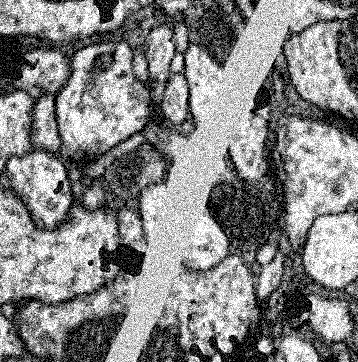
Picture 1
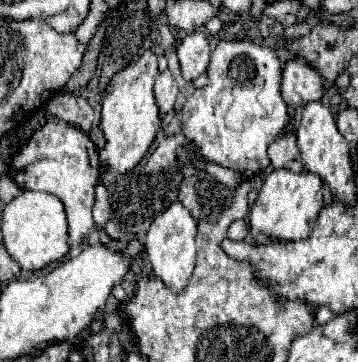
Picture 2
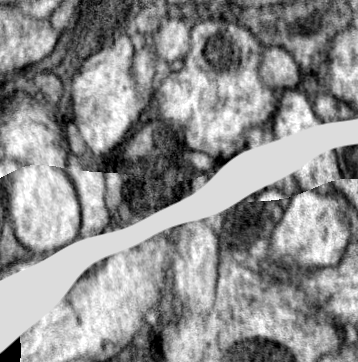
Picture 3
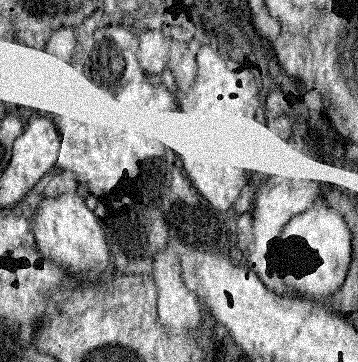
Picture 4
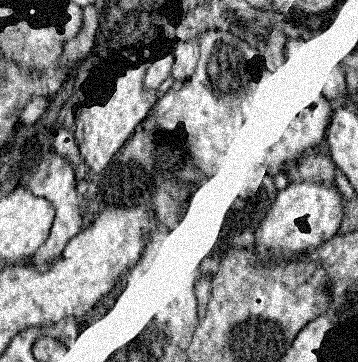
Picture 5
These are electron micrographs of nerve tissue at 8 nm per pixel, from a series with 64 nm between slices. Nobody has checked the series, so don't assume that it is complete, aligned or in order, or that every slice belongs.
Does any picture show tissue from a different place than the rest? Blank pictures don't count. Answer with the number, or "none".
none

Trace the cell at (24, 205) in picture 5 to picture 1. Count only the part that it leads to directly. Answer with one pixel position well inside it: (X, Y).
(336, 247)

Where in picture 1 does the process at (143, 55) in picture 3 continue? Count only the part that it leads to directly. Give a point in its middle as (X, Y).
(174, 103)

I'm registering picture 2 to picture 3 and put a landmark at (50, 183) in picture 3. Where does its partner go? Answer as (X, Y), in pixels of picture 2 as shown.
(42, 203)

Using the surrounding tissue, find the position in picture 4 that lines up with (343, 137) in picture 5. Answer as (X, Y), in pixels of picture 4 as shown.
(44, 143)

